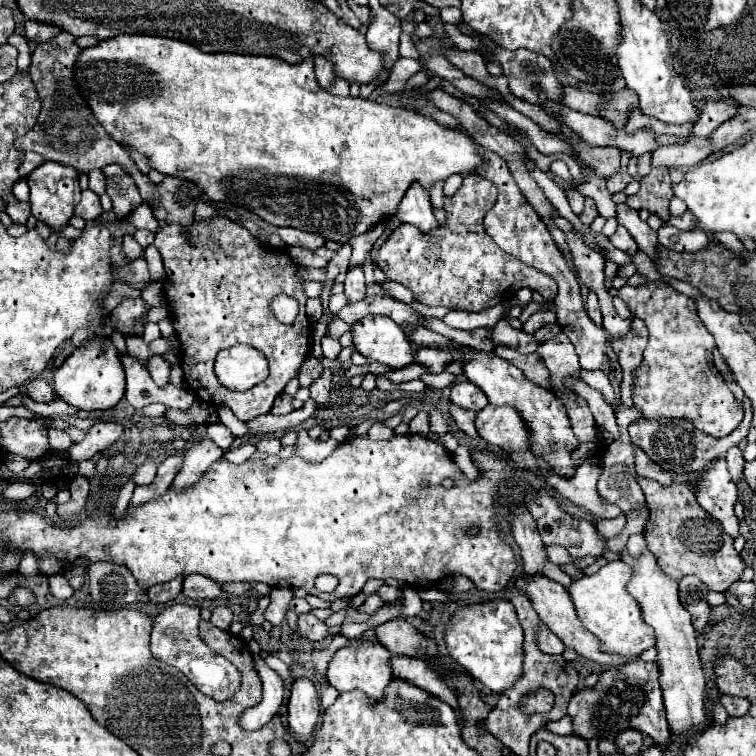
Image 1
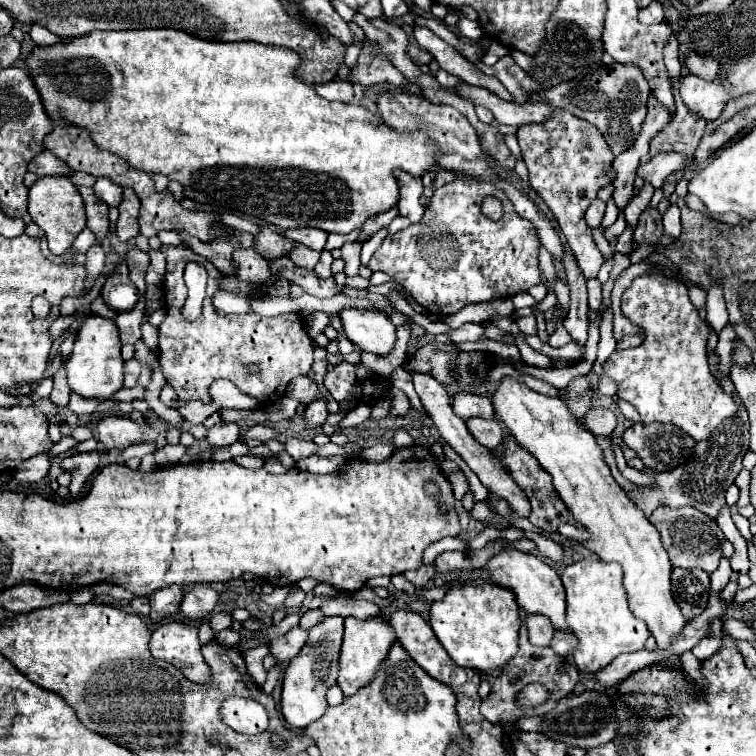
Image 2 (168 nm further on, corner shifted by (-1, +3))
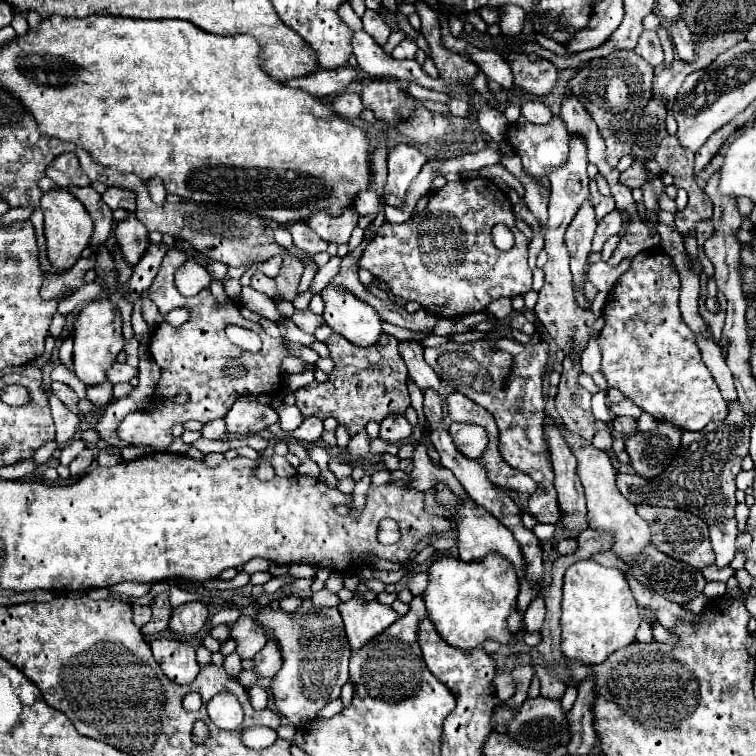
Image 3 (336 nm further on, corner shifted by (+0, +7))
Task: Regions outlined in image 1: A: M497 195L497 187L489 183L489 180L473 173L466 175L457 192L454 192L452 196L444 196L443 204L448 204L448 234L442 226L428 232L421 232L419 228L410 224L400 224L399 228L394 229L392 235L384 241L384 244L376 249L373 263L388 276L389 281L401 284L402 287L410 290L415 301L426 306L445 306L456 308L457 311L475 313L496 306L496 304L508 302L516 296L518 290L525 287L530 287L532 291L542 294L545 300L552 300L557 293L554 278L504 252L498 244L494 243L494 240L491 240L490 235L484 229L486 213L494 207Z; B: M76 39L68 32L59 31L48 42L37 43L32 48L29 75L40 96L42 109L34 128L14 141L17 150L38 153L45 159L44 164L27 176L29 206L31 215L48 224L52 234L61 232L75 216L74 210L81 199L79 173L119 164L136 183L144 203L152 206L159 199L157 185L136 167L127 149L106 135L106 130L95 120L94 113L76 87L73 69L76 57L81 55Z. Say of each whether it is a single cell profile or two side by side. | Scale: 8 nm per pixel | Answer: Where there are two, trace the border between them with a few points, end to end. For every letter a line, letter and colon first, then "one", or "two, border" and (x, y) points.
A: one
B: two, border (45, 161), (51, 160), (61, 163), (79, 172)

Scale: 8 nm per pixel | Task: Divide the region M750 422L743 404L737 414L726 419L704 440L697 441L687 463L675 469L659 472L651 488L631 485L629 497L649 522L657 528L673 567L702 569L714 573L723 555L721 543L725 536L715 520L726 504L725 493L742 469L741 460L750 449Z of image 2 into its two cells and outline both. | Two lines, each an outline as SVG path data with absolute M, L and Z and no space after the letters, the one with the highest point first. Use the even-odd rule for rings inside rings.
M743 404L738 405L737 414L726 419L704 440L697 441L695 450L687 463L675 469L659 472L656 483L651 488L631 485L629 497L647 518L662 504L669 503L672 508L694 506L715 520L722 506L726 504L725 493L735 482L742 469L741 460L750 449L750 422Z
M669 503L662 504L648 517L649 522L657 528L665 551L673 567L685 569L702 569L708 574L714 573L723 555L721 543L725 536L713 518L698 511L694 506L672 508Z

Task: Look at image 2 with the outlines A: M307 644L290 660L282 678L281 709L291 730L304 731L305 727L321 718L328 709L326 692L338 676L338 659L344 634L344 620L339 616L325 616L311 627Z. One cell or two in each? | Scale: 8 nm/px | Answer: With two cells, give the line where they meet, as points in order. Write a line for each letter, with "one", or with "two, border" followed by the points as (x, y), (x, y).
A: one

